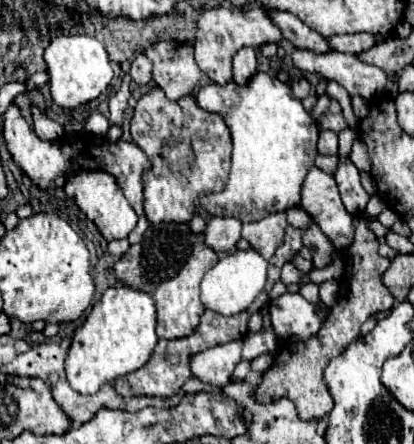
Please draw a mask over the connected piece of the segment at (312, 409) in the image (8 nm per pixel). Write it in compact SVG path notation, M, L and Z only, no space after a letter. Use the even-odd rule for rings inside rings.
M354 217L354 241L346 249L344 257L344 275L340 279L340 297L338 303L330 309L322 329L308 341L298 343L290 353L278 355L274 365L264 373L260 385L254 389L254 399L258 403L272 403L280 397L290 399L296 405L298 417L302 421L322 419L332 411L332 397L322 381L322 371L328 361L340 355L358 335L362 323L376 311L388 311L394 307L392 293L382 283L382 273L388 269L390 259L378 255L378 239L368 229L368 217Z

